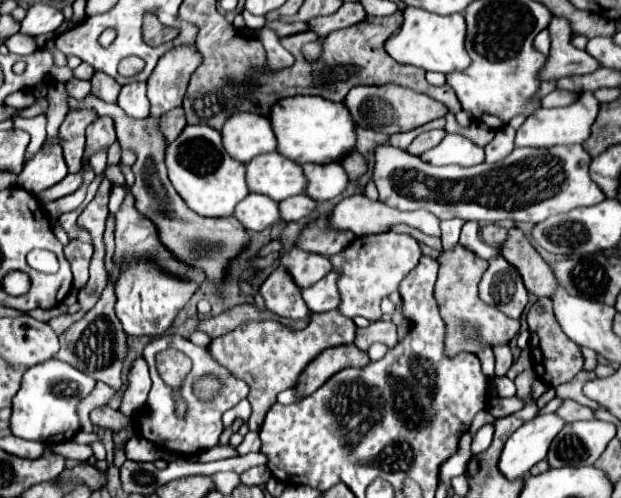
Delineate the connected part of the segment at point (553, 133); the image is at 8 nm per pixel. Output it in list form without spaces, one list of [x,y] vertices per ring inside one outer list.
[[[592,91],[580,93],[578,101],[568,107],[554,107],[546,109],[540,107],[536,115],[528,117],[522,127],[516,131],[516,147],[554,147],[554,145],[582,145],[590,137],[590,127],[598,115],[600,101],[594,97]]]

